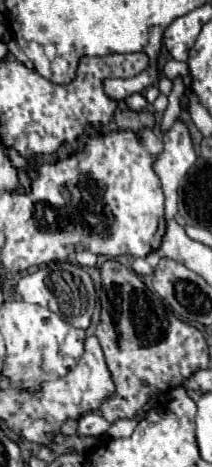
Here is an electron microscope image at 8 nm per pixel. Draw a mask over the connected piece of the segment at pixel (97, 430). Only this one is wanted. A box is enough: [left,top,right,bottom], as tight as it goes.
[79,412,109,436]

